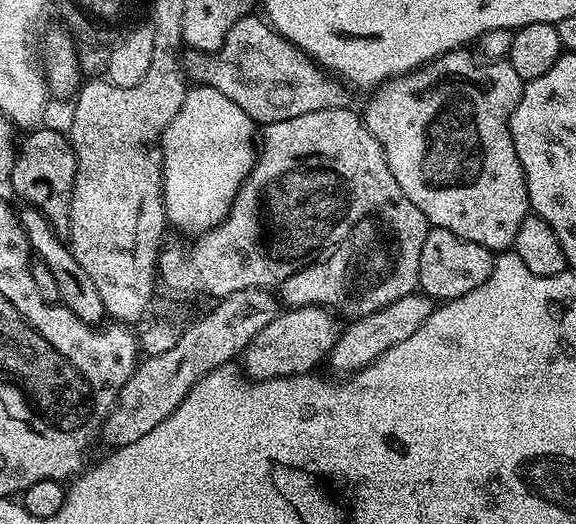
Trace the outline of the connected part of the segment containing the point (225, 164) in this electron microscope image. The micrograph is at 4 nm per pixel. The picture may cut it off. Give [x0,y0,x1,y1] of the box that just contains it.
[162,86,258,234]

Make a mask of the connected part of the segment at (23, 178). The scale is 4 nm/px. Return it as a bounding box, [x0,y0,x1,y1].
[10,127,76,234]

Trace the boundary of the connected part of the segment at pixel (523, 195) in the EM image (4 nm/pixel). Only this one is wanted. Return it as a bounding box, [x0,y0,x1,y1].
[362,50,530,254]

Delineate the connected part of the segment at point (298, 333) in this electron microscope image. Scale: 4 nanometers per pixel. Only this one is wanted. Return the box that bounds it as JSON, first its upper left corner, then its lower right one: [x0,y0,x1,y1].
[242,308,342,380]

